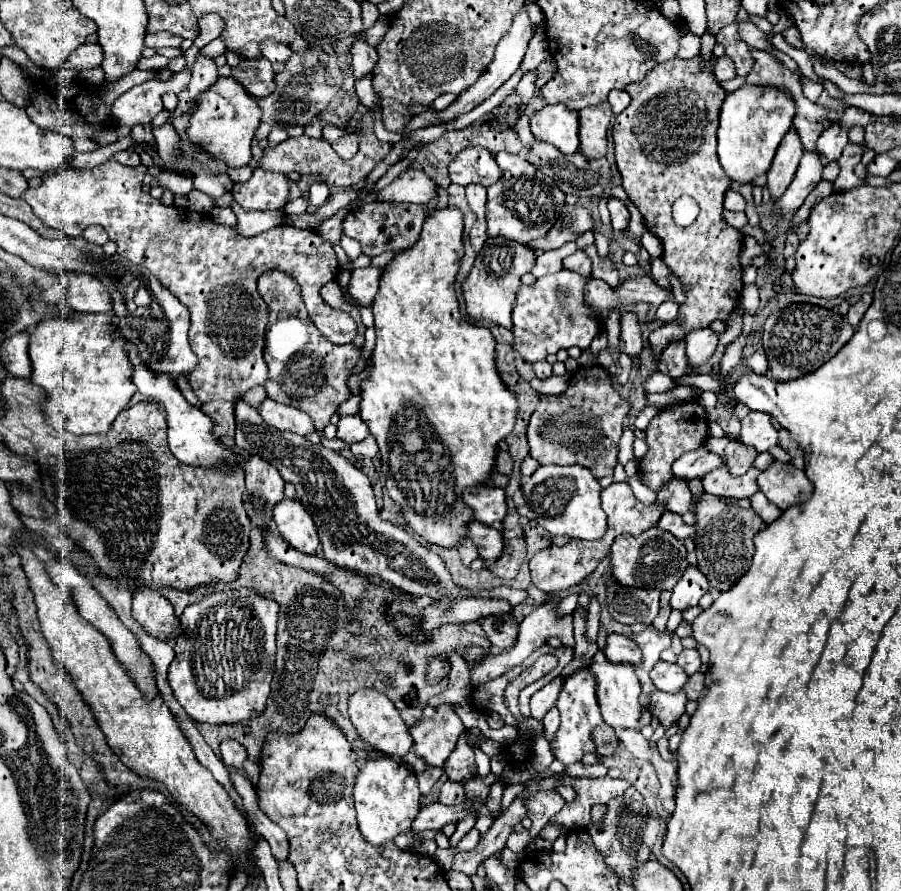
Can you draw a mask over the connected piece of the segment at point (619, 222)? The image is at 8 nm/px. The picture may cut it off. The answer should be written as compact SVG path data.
M611 197L607 201L607 209L611 213L611 227L613 227L613 231L625 231L629 227L629 211L627 211L625 203L615 199L615 197Z

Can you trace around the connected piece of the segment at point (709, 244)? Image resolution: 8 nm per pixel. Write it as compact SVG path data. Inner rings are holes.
M675 57L659 63L641 81L625 87L631 95L631 105L613 123L615 163L623 179L621 187L639 207L645 227L661 239L663 263L681 285L689 287L677 319L649 335L651 349L657 355L669 343L685 339L689 331L707 327L715 319L727 325L743 291L743 267L739 263L743 233L729 227L721 215L723 197L731 189L731 179L717 157L715 133L725 91L711 75L711 63L707 61L705 69L701 69L701 57L687 61ZM683 193L691 195L701 209L689 227L679 227L671 217L671 205Z

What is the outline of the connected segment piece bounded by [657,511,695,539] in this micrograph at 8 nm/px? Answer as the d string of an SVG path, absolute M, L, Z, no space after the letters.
M665 511L665 513L661 515L661 519L659 519L657 525L659 525L659 529L669 531L669 533L675 535L677 539L685 539L685 537L693 537L693 535L695 535L695 527L685 525L679 515L669 513L669 511Z

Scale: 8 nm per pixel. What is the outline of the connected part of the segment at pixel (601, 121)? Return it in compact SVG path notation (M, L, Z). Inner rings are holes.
M607 101L579 111L579 153L591 159L605 157L607 131L609 131L611 119L613 119L613 113Z

